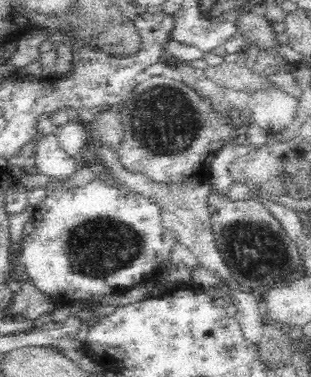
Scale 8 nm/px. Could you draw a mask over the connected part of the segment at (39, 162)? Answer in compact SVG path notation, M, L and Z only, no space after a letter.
M56 135L35 136L39 140L36 150L36 168L40 174L46 174L53 186L69 180L82 166L83 157L69 156L59 145Z

